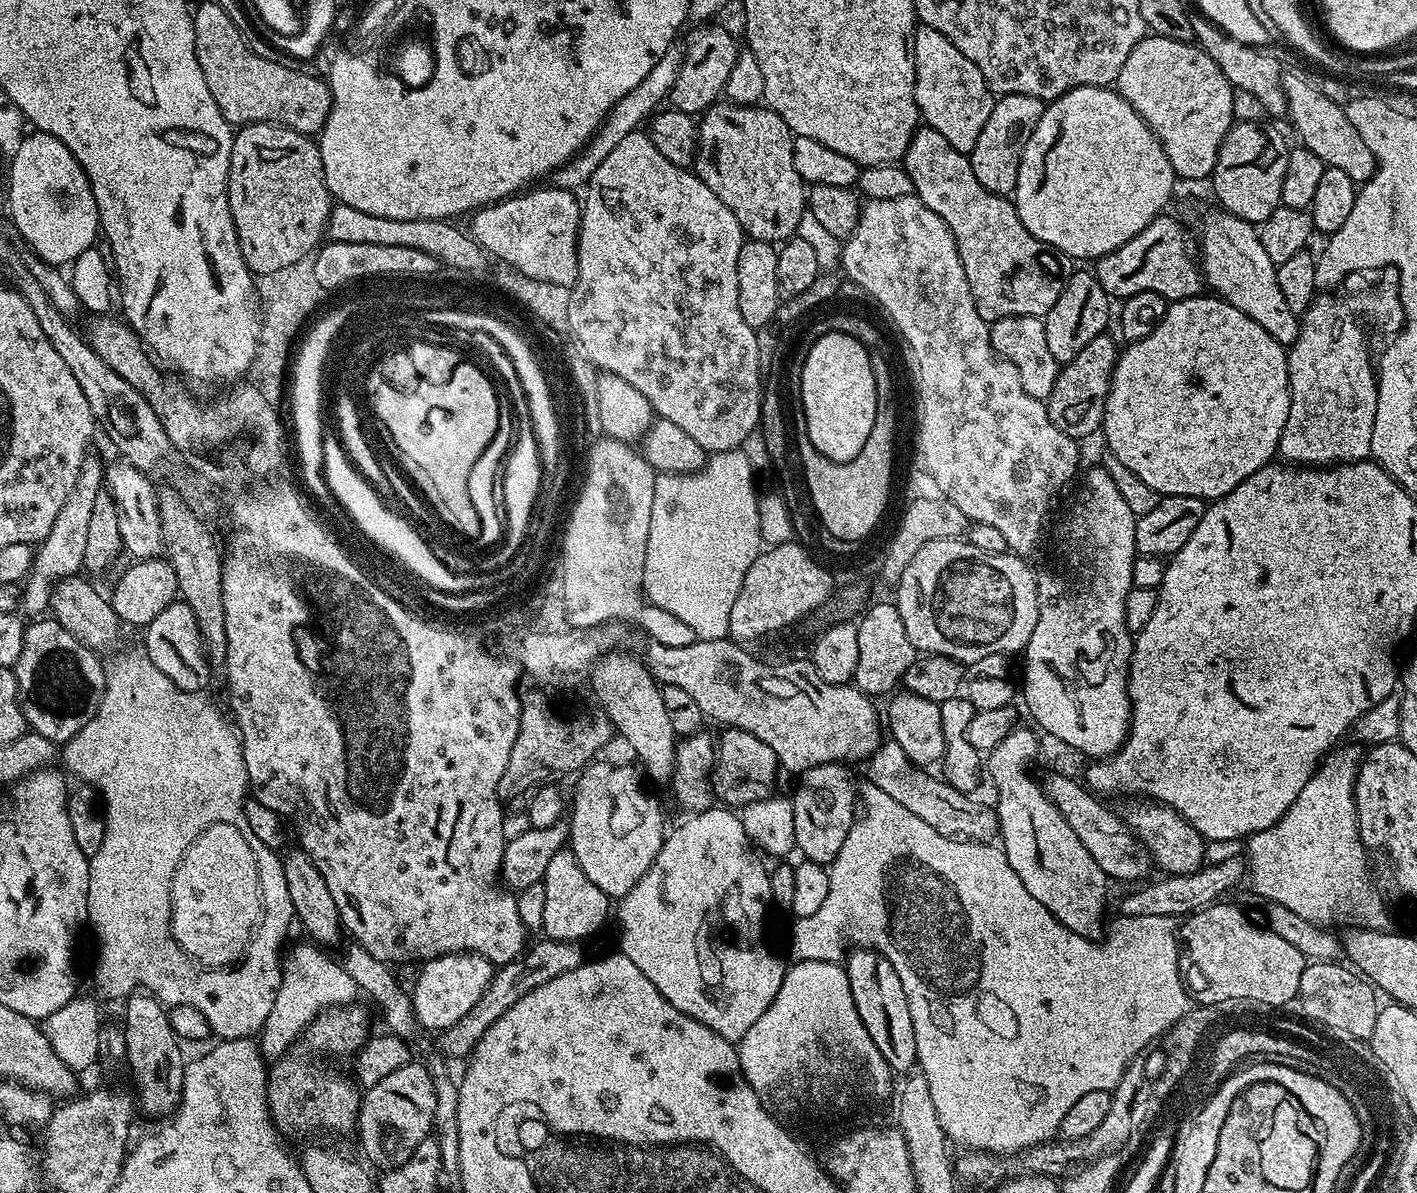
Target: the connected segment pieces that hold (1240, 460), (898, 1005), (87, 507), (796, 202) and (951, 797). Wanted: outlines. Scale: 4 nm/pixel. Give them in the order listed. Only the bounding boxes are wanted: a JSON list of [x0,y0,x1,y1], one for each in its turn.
[[1102,294,1290,502],[846,947,917,1073],[28,456,104,593],[695,102,806,245],[866,739,997,842]]

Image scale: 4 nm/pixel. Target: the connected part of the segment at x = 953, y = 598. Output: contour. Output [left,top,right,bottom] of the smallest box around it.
[894,540,1038,666]

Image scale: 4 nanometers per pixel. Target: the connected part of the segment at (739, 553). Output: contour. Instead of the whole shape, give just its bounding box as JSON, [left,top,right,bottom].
[643,448,762,639]

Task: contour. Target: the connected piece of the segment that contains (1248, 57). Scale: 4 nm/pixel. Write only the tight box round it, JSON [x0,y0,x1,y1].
[1192,14,1287,117]

